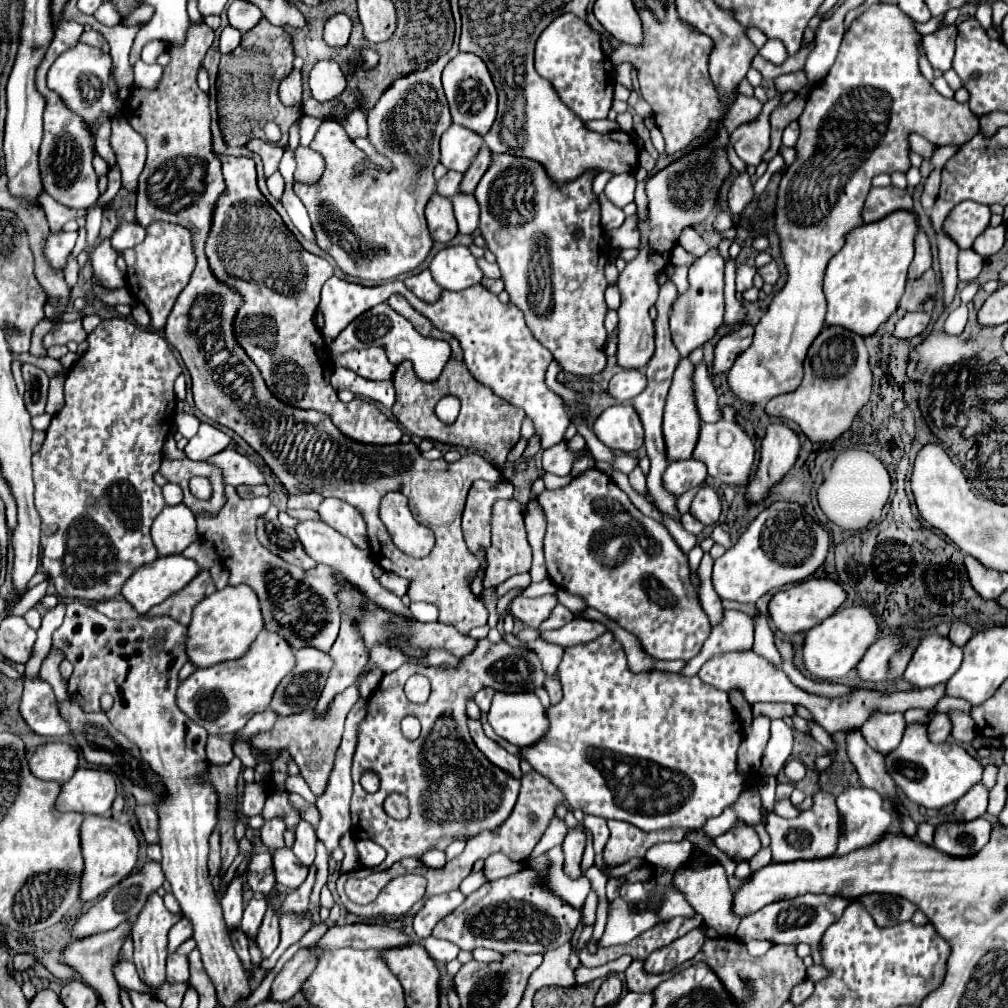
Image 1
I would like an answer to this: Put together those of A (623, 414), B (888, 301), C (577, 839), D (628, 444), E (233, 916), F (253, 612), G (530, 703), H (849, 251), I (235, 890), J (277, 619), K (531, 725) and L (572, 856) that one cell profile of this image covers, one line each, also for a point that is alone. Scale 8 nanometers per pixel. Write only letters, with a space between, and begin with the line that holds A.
A D
B H
C L
E I
F
G K
J

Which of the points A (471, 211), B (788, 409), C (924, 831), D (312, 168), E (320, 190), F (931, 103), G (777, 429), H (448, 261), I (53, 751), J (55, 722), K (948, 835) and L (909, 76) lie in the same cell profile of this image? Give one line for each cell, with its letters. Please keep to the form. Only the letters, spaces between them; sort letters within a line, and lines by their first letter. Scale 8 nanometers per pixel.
A
B
C
D
E
F L
G
H
I
J
K

